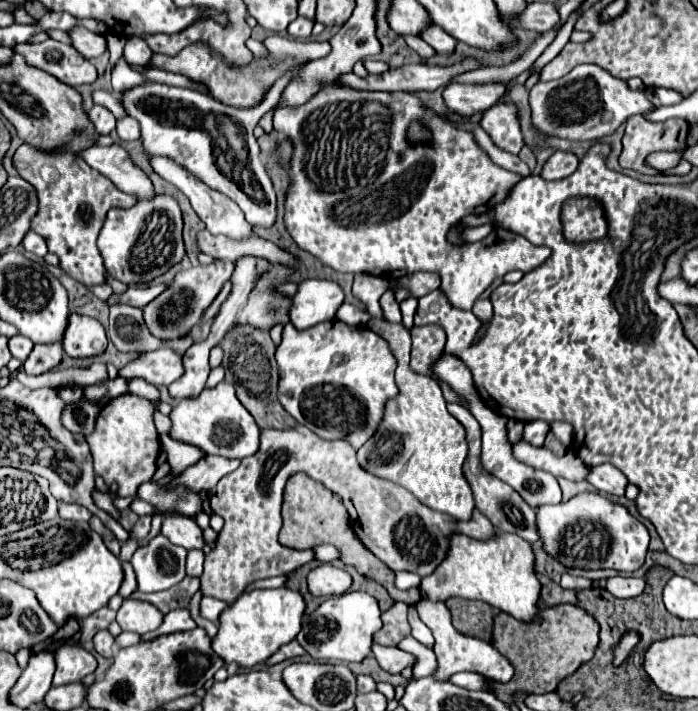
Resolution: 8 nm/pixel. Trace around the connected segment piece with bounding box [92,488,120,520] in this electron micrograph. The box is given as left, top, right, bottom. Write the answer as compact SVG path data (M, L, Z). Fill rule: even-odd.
M94 488L92 498L96 500L96 506L98 506L100 510L104 510L104 512L108 512L108 514L112 514L114 518L120 520L120 510L114 506L114 498L116 498L116 494L112 494L112 492L100 492L100 490Z

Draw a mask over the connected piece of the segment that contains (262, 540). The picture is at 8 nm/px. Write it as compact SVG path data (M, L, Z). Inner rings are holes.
M302 424L288 430L260 430L260 450L244 458L238 470L224 476L208 492L214 514L224 518L224 528L218 534L216 548L204 560L204 574L200 576L202 596L214 596L232 604L250 582L284 576L314 558L312 550L290 550L278 544L282 492L286 480L296 472L306 472L342 496L352 528L362 544L392 570L410 570L428 576L444 560L452 532L462 532L478 540L494 534L492 522L480 510L474 510L468 522L456 522L452 516L420 504L402 486L368 474L360 468L356 450L344 440L322 440Z

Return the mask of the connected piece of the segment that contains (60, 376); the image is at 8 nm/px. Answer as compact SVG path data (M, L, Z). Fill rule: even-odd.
M94 362L86 368L66 368L66 370L50 370L40 376L30 376L24 370L16 372L16 378L26 388L48 388L48 386L92 386L106 380L106 364Z

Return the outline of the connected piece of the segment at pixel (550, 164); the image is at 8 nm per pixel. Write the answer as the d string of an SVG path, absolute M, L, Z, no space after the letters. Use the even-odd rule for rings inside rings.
M558 150L542 166L540 176L548 178L548 180L560 180L560 178L568 178L574 172L576 172L576 156L570 154L570 152L560 152Z

